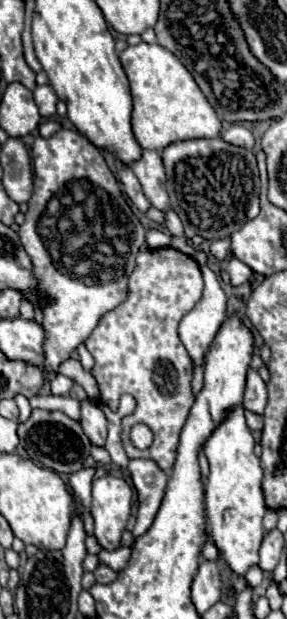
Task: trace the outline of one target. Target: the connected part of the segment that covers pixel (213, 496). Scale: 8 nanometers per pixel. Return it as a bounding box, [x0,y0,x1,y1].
[203,406,267,574]

